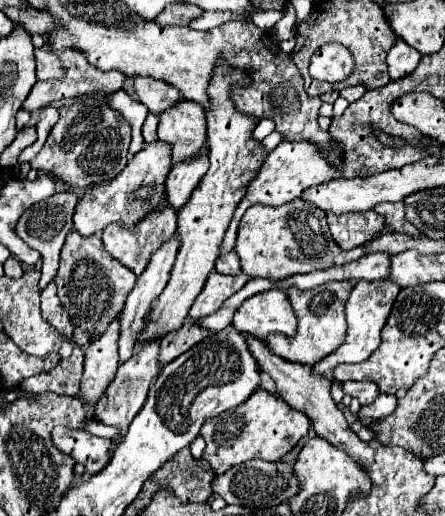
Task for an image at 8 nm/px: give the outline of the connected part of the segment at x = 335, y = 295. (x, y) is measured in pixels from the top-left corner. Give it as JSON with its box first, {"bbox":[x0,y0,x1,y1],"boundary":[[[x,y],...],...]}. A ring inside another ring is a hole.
{"bbox":[266,282,352,366],"boundary":[[[326,282],[324,286],[304,290],[304,292],[296,290],[296,288],[288,288],[286,294],[288,294],[292,308],[296,312],[296,318],[298,318],[298,332],[294,338],[270,334],[266,338],[268,348],[274,354],[280,354],[282,358],[286,358],[290,362],[302,362],[302,364],[310,364],[310,366],[320,362],[324,356],[332,354],[332,350],[336,350],[340,346],[340,342],[344,342],[344,334],[346,334],[344,302],[348,300],[350,290],[352,290],[350,282]]]}

